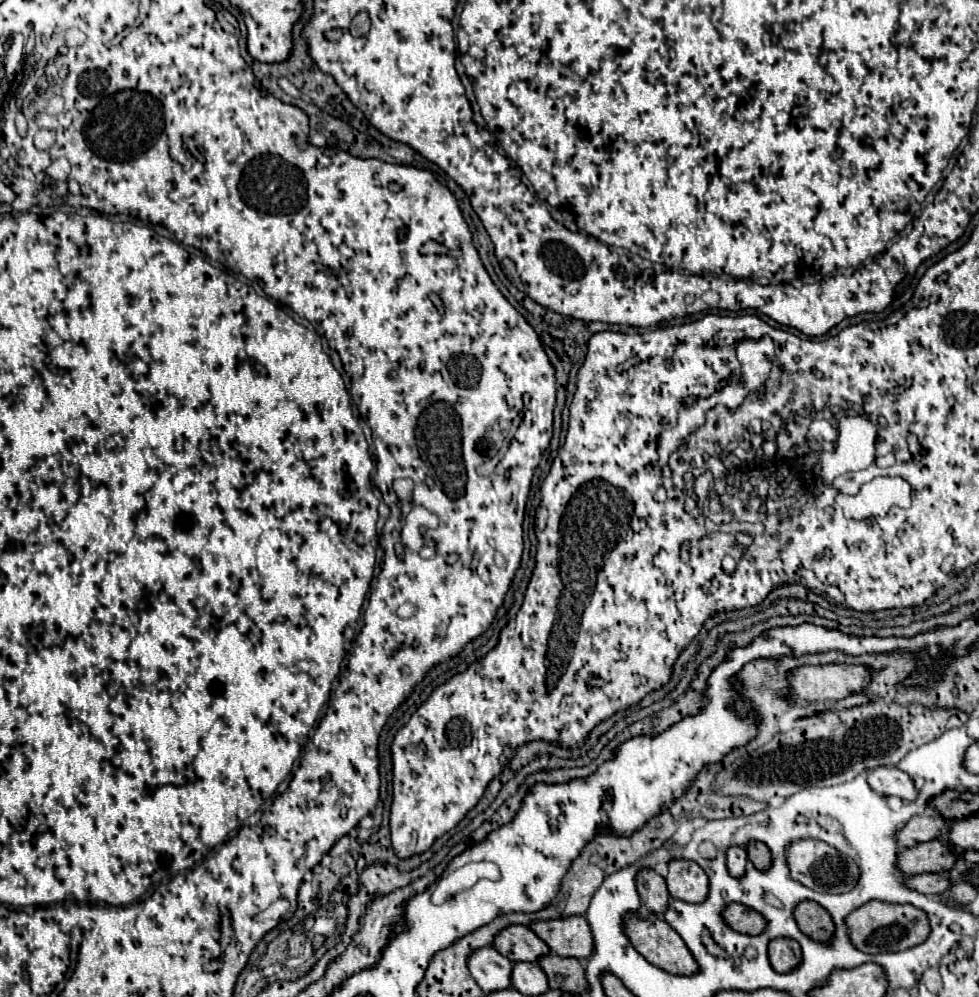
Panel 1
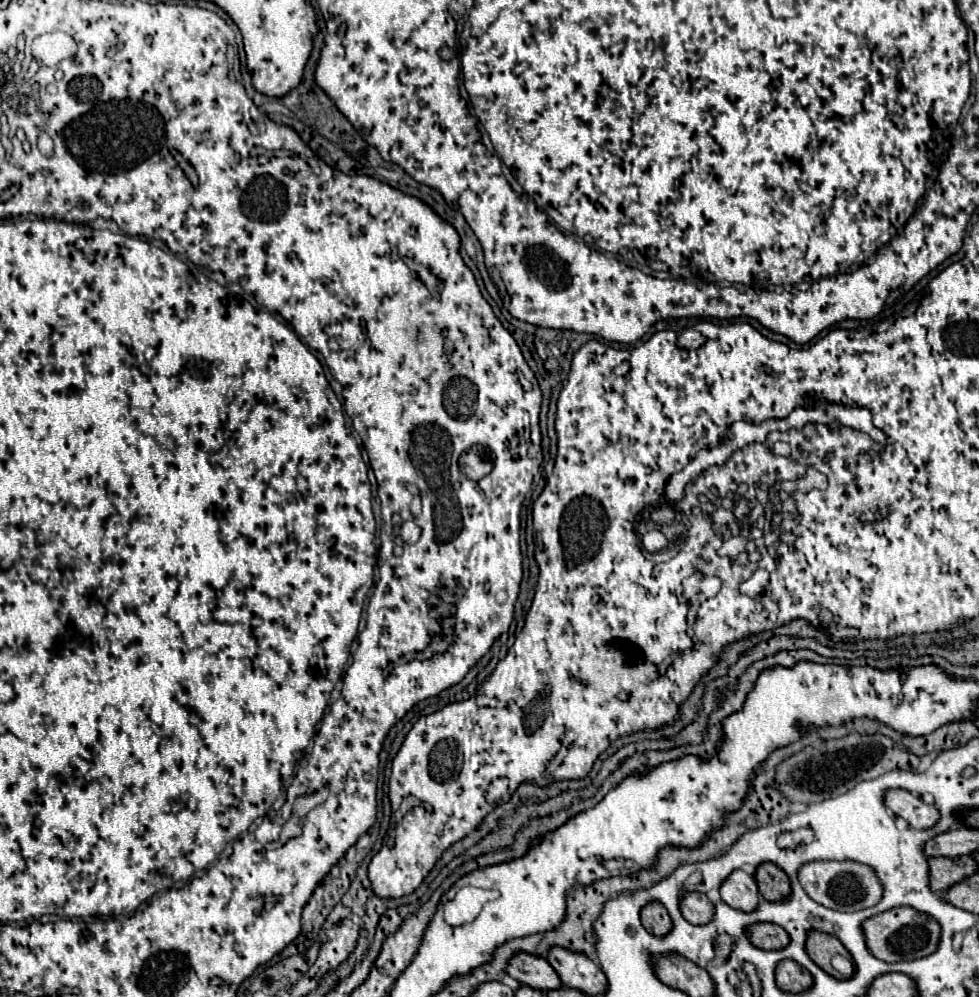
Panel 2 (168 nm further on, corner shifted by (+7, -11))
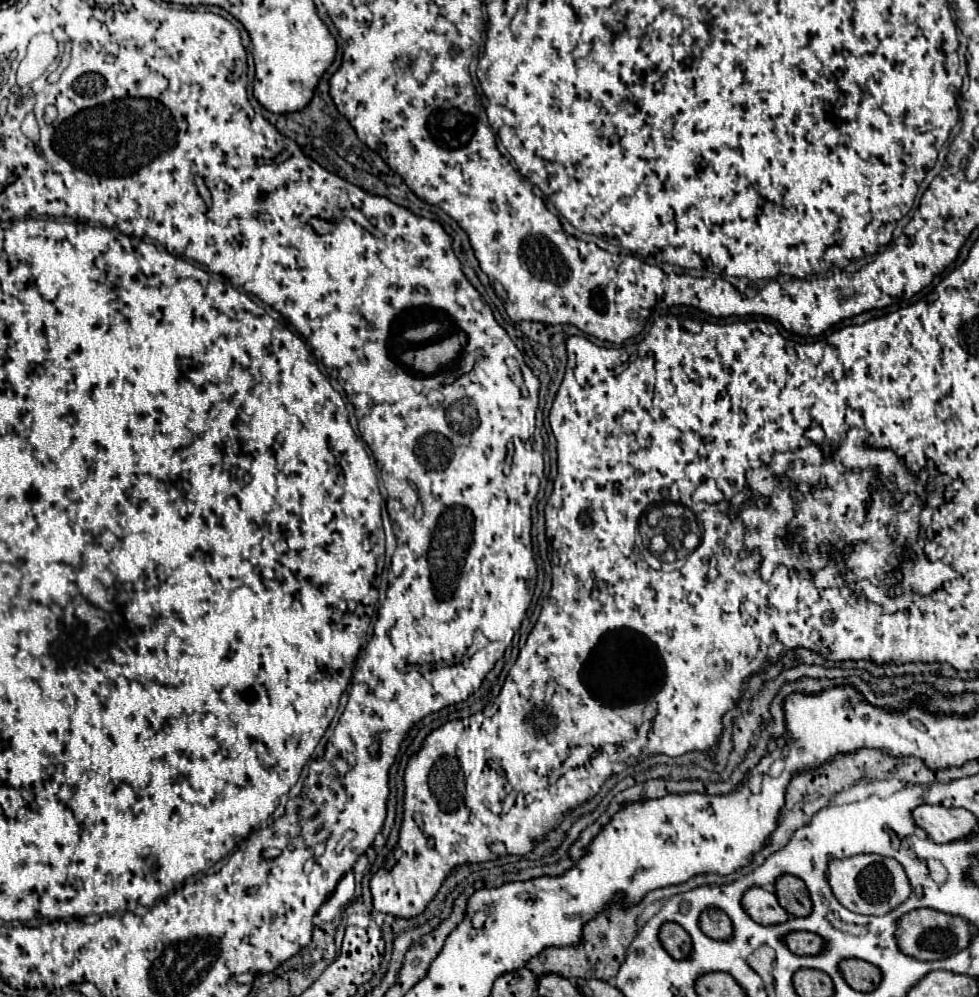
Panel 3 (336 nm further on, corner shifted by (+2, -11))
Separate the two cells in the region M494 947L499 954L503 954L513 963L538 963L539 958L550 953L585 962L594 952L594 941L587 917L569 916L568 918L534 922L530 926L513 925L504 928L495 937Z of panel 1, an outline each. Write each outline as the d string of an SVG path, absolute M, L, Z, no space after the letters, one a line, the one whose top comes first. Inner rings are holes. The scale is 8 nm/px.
M569 916L534 922L530 928L557 956L585 962L594 952L593 933L587 917Z
M513 925L504 928L495 937L494 947L513 963L538 963L539 958L551 953L551 949L541 940L530 926Z

